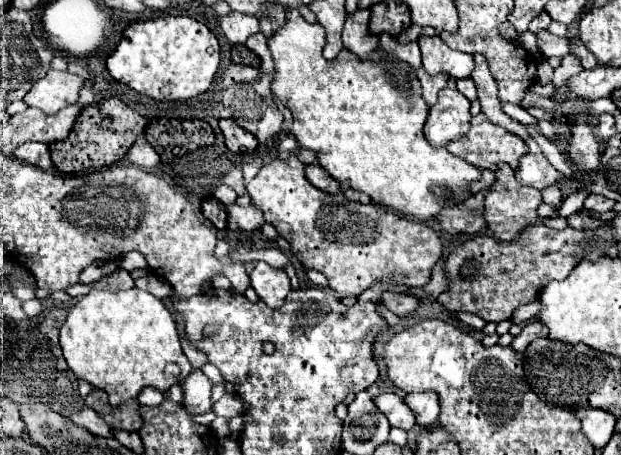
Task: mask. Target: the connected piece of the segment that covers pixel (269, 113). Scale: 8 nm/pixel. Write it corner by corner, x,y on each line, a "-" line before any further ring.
256,32
256,34
250,34
250,38
246,40
246,46
250,48
254,54
259,58
262,58
262,64
260,70
264,72
264,76
256,82
246,82
246,84
236,84
236,86
230,86
224,90
224,96
222,96
222,104
226,110
230,110
232,118
236,120
236,124
248,132
252,132
256,136
258,142
266,142
268,138
272,138
274,134
280,132
280,126
282,126
282,114
278,112
274,100
272,100
272,92
270,92
270,82
272,82
272,68
274,68
274,61
271,52
266,46
266,38

